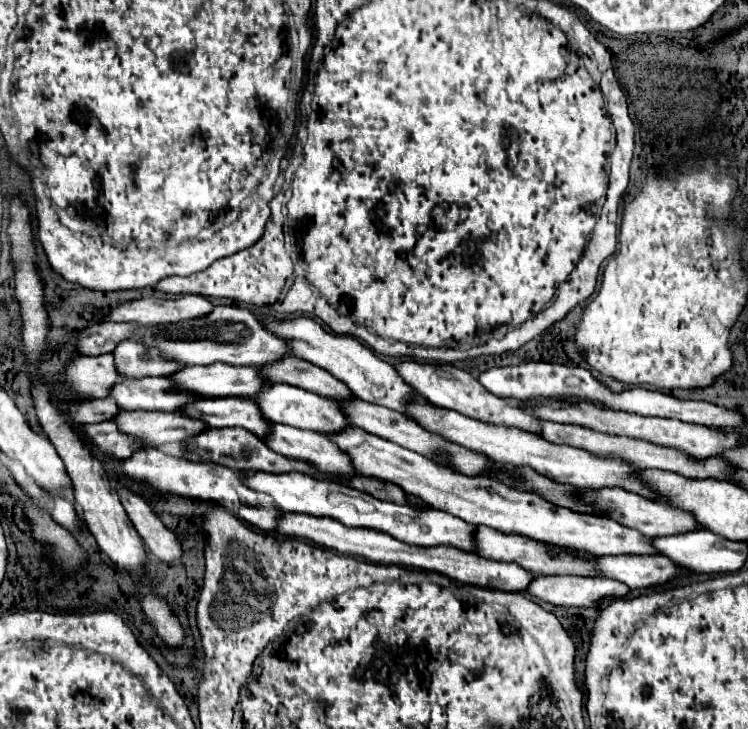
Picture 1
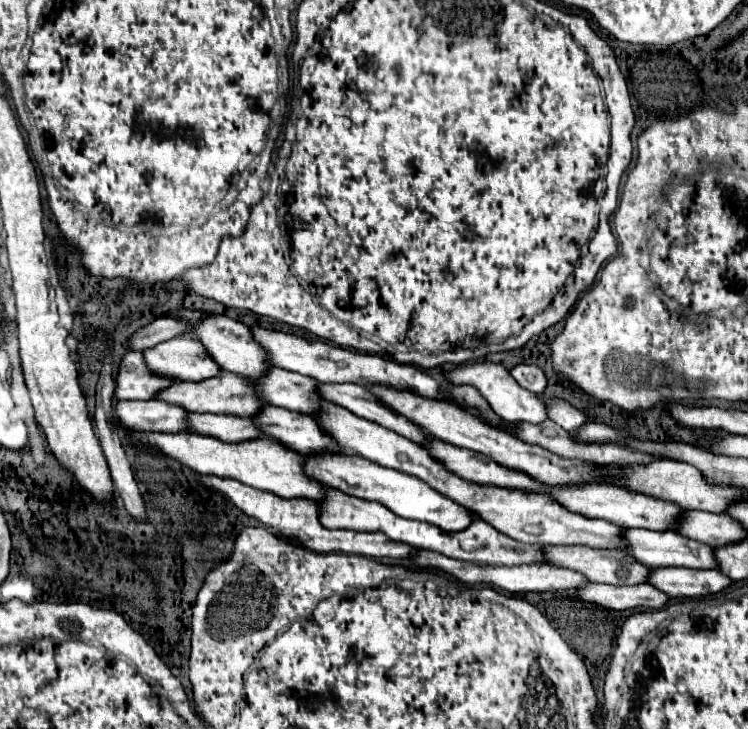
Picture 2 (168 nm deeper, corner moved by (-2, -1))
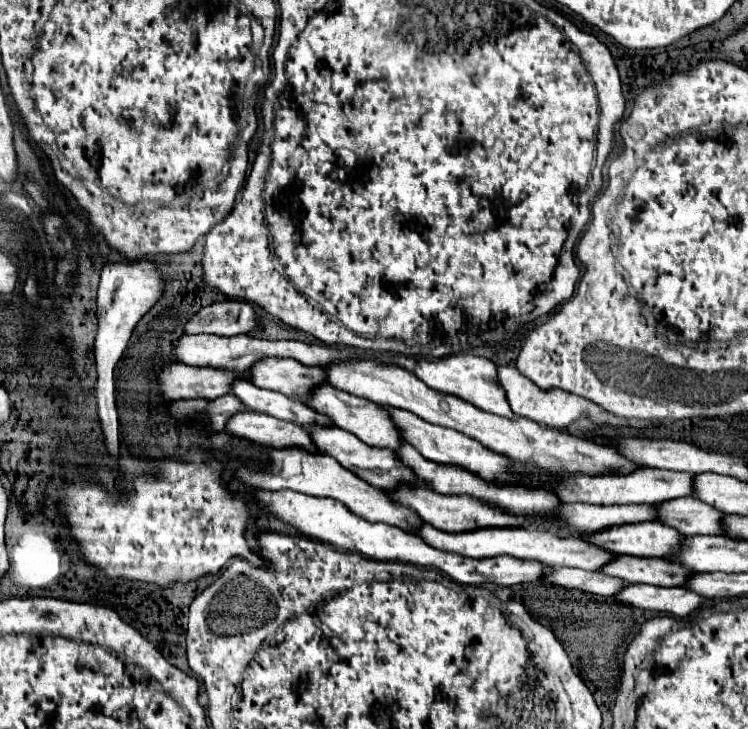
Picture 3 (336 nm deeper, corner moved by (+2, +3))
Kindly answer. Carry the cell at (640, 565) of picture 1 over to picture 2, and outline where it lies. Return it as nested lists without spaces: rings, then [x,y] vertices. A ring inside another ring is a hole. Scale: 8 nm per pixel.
[[[658,567],[650,573],[650,585],[664,591],[670,597],[696,599],[720,593],[730,587],[732,581],[722,571],[710,569],[680,569],[680,567]]]

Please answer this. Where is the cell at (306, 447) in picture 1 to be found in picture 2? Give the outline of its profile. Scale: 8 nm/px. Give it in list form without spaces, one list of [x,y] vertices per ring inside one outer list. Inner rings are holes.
[[[326,453],[326,455],[318,455],[318,457],[310,455],[306,461],[306,473],[312,475],[314,479],[322,481],[324,485],[330,485],[332,489],[338,489],[346,495],[382,503],[392,513],[396,513],[404,519],[434,523],[436,527],[442,527],[442,531],[462,531],[474,521],[474,515],[470,511],[466,511],[466,507],[454,503],[452,499],[446,499],[438,491],[432,491],[430,485],[422,483],[422,479],[406,475],[402,471],[386,469],[378,463],[372,463],[372,461],[356,457],[356,455],[346,455],[346,453]]]

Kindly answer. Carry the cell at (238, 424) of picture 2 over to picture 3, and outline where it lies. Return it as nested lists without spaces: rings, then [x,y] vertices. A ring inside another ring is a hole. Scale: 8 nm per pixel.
[[[242,411],[232,415],[226,423],[226,431],[236,437],[244,437],[254,443],[262,443],[270,447],[300,445],[300,447],[308,447],[308,451],[314,451],[314,445],[310,443],[310,435],[306,435],[306,431],[302,431],[300,425],[266,417],[254,411]]]

